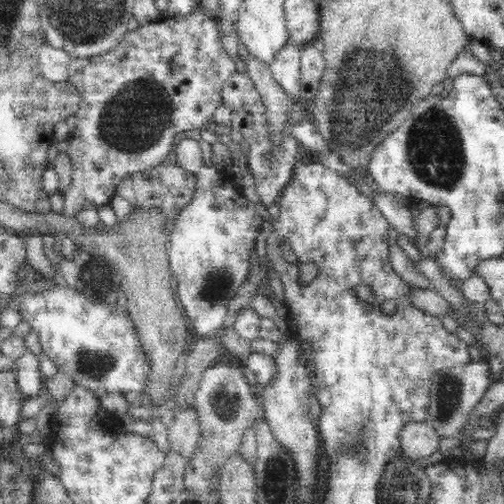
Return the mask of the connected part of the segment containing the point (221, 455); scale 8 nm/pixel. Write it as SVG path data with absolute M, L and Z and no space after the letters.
M218 363L214 367L207 367L202 372L200 384L194 390L194 402L190 404L196 413L199 422L199 433L192 452L188 454L186 466L182 474L182 488L184 491L191 492L194 496L210 500L213 486L218 482L225 464L238 456L243 438L248 431L252 431L254 436L265 418L265 406L263 405L260 394L254 387L251 387L244 376L243 367L234 367L225 363Z

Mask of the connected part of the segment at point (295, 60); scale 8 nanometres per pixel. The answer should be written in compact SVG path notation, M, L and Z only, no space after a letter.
M291 42L282 48L274 62L269 66L273 79L276 80L289 95L301 96L301 60L298 45Z

